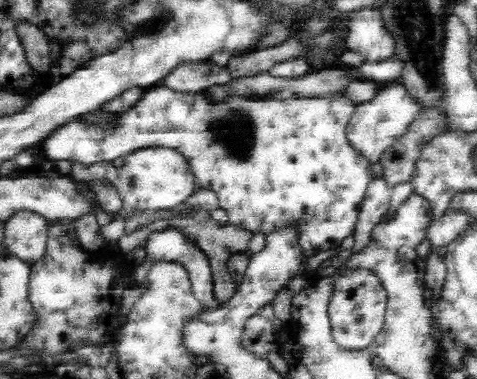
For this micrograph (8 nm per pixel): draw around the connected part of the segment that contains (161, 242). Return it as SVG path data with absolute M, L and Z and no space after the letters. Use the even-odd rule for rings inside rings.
M166 228L164 231L155 231L148 236L146 246L147 257L178 260L190 272L192 291L201 310L215 308L218 300L215 298L214 282L209 261L205 259L203 251L193 246L183 233L175 229Z

